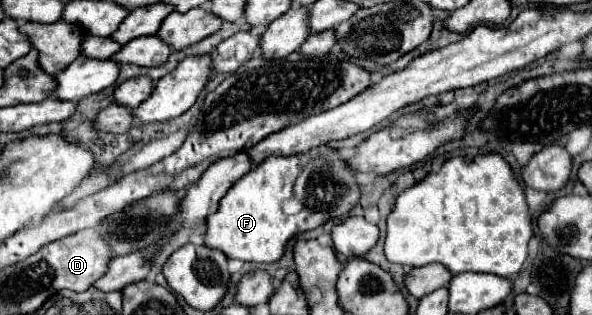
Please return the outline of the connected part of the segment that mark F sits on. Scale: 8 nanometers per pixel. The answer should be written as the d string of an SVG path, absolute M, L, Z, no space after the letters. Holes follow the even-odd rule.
M319 146L305 156L267 158L239 178L221 198L219 210L207 218L205 244L223 250L229 258L245 262L277 262L293 236L323 226L329 220L345 218L357 206L359 198L361 188L355 180L355 172L347 168L347 162L331 146ZM299 176L299 210L287 214L283 202L297 196Z

